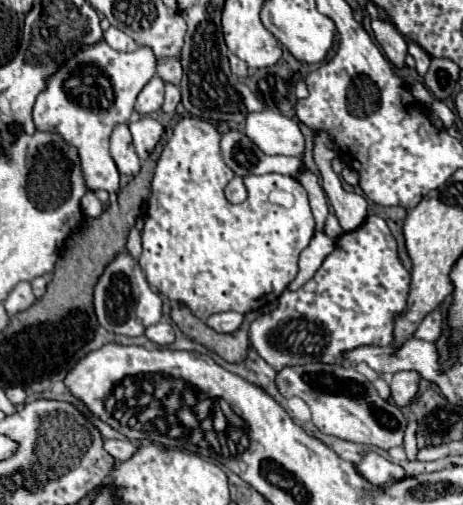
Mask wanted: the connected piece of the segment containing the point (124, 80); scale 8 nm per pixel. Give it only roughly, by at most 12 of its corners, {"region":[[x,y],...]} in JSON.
{"region":[[98,41],[38,95],[38,131],[78,149],[90,191],[118,191],[108,153],[156,73],[152,49]]}

